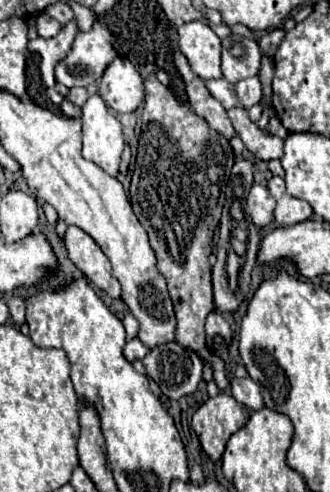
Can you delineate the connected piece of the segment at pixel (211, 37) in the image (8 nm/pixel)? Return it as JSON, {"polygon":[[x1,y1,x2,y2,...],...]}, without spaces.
{"polygon":[[192,21,178,27,180,51,190,61,190,67,204,81,222,79,220,69,220,39,202,21]]}

